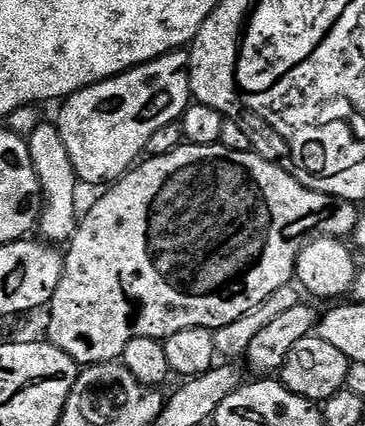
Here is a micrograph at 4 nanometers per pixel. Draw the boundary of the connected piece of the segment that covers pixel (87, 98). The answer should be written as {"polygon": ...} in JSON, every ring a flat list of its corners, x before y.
{"polygon":[[173,50,170,54,163,54,159,58,155,58,152,62,142,62,141,65,126,70,124,74,118,74,115,78,103,78,96,80,93,85,81,88,77,93,70,94,62,103,63,106,59,110,59,119,57,125,61,132,61,140,65,140,65,149,69,152,69,160,73,160,73,168,75,169,76,179,80,183,83,182,107,182,103,184,111,184,123,177,128,170,132,169,140,161,141,155,146,151,149,144,149,136,153,136,153,132,157,132,157,128,165,128,165,124,170,122,179,122,187,107,192,105,191,82,187,78,187,68,189,58,183,50]]}

